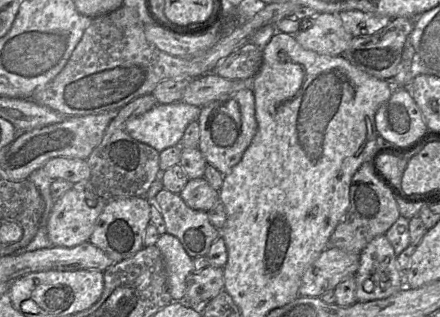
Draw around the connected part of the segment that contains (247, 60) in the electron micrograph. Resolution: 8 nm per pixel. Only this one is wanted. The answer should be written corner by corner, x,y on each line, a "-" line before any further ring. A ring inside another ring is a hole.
248,42
219,62
212,73
230,80
251,80
258,72
262,59
262,49

